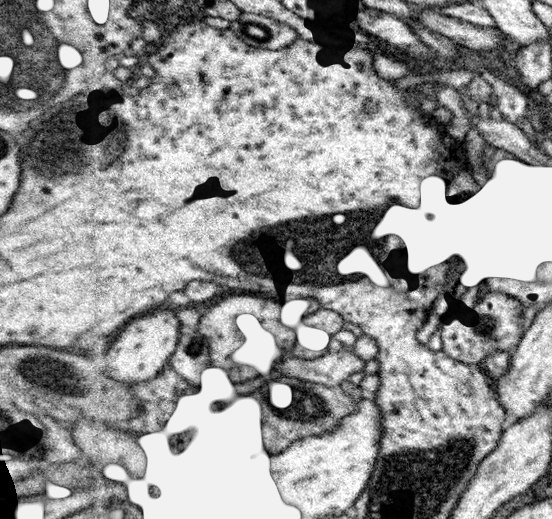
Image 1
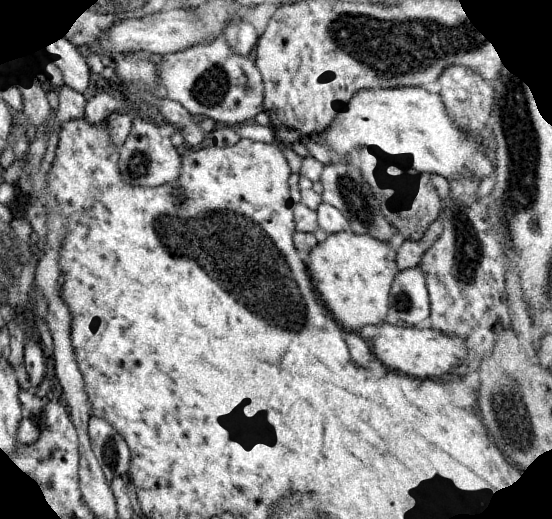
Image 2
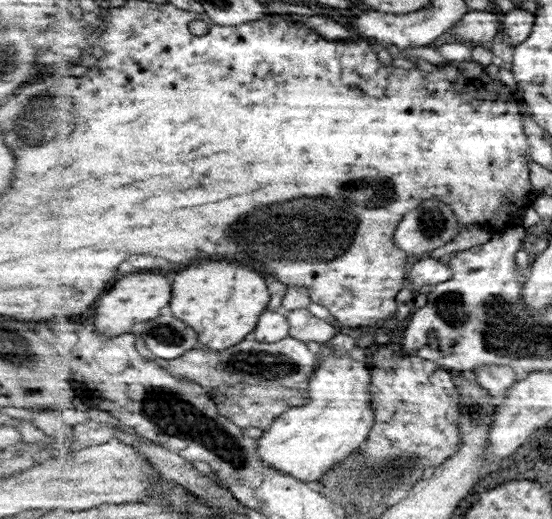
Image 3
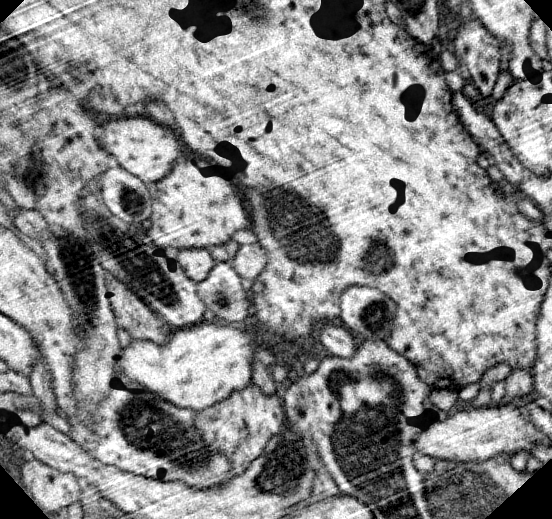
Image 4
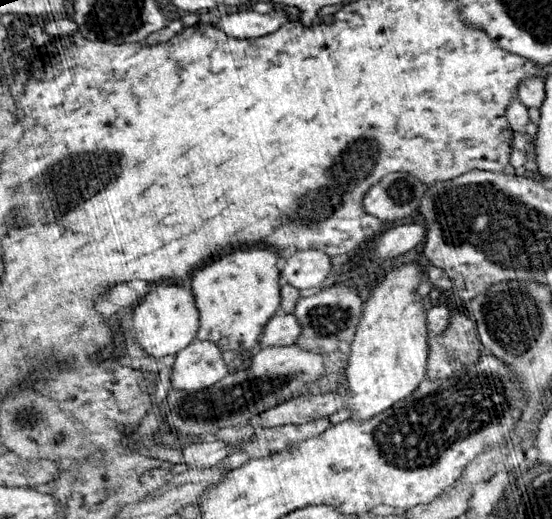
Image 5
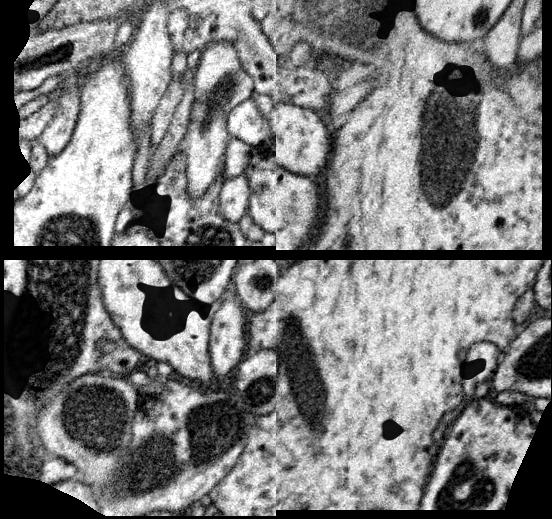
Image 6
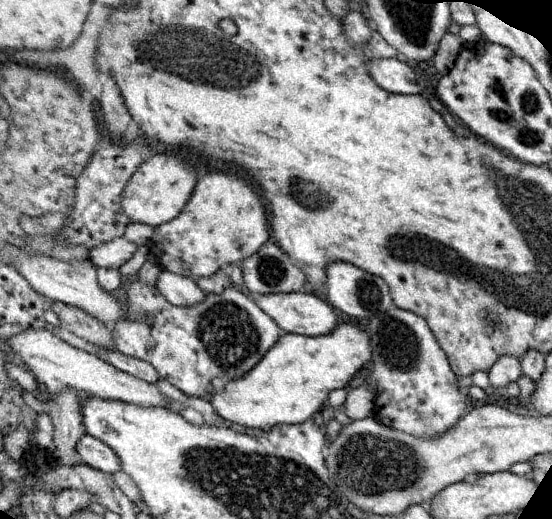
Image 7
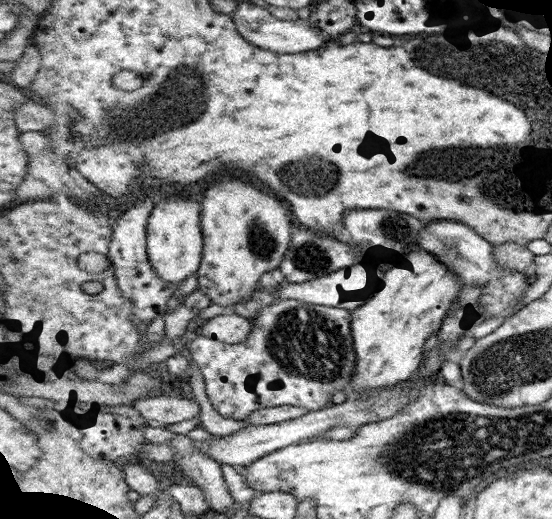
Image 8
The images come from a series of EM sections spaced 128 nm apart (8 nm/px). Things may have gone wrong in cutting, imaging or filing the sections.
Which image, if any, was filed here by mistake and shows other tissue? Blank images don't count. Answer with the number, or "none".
none

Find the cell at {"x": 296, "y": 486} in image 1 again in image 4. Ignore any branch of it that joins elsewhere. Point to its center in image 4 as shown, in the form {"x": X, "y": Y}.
{"x": 197, "y": 369}

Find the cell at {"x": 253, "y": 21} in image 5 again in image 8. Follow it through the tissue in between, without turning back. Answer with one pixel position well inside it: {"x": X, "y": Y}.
{"x": 259, "y": 25}

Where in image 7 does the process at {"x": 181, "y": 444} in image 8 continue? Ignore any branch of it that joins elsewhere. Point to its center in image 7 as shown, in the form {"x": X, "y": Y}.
{"x": 64, "y": 410}

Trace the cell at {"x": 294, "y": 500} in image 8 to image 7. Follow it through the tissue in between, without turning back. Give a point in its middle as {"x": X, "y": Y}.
{"x": 95, "y": 454}

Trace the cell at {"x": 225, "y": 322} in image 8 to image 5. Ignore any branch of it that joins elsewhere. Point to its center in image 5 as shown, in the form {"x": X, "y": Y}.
{"x": 285, "y": 330}

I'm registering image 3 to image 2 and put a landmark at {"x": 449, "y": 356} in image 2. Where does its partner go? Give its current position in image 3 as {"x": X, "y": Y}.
{"x": 94, "y": 338}

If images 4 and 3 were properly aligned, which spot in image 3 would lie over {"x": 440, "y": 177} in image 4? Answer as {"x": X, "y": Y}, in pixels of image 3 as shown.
{"x": 365, "y": 90}

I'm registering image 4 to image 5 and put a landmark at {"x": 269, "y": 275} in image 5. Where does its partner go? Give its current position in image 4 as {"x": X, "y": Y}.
{"x": 237, "y": 224}

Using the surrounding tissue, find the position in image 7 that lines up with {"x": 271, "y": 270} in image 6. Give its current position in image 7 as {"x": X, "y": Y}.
{"x": 257, "y": 263}

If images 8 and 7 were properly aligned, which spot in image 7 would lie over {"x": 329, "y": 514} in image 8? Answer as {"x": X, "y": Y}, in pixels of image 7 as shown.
{"x": 155, "y": 494}

